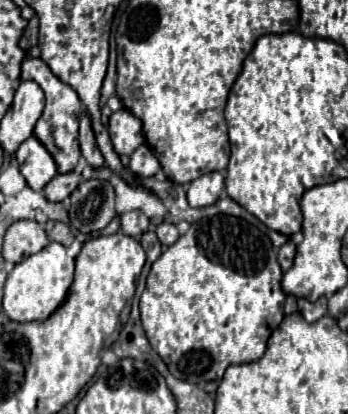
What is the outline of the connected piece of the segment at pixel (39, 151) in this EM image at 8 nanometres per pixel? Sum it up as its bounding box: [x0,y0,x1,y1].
[16,137,58,191]

